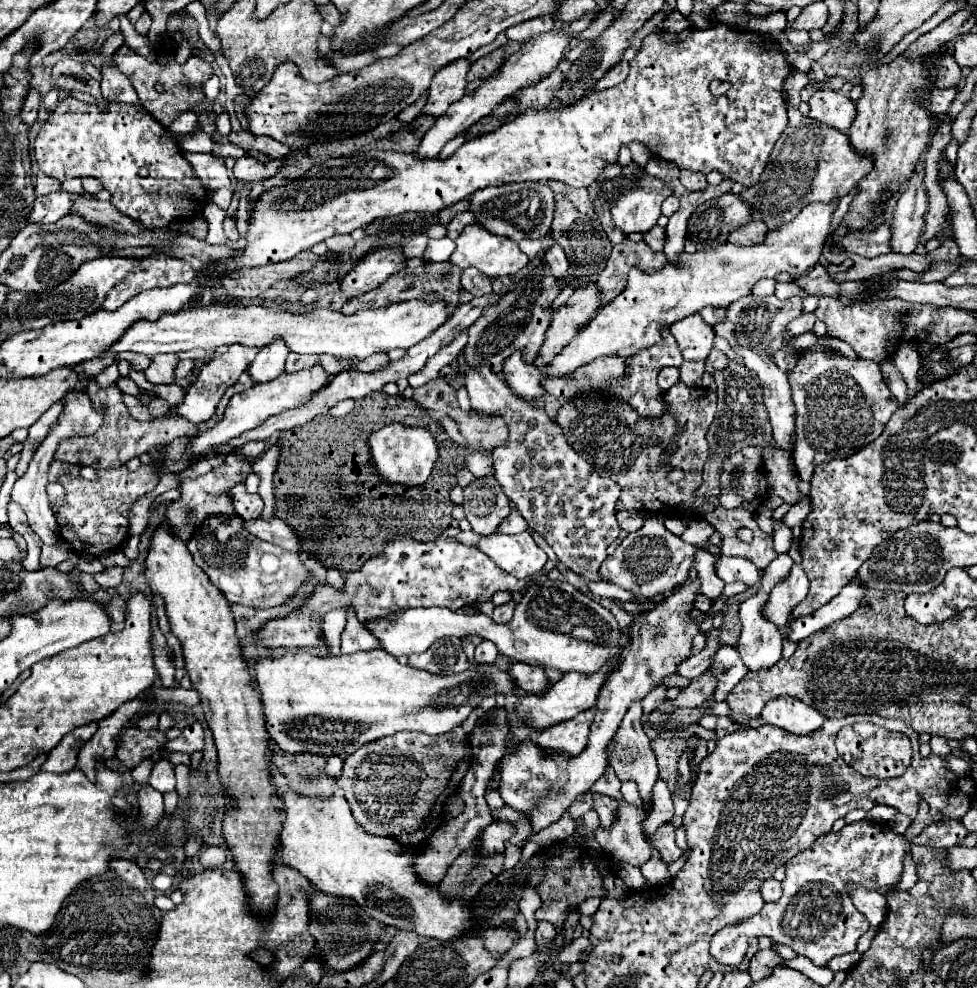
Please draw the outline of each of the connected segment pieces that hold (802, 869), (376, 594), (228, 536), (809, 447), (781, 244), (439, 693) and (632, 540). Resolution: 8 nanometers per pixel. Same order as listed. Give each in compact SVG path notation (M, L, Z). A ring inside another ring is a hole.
M858 821L846 825L838 833L820 837L810 851L802 851L786 863L782 897L776 903L764 903L762 911L752 919L728 925L712 937L712 957L724 965L738 965L744 959L748 939L760 935L788 945L796 955L808 957L818 967L826 967L832 957L854 953L858 939L868 931L870 923L850 903L846 885L850 885L850 881L864 885L866 889L896 885L902 877L906 847L908 841L902 835L892 833L888 823L874 821Z
M396 535L396 539L390 541L388 553L384 551L384 561L366 561L362 569L344 573L346 587L342 591L336 591L330 585L316 585L312 599L308 599L300 611L288 615L286 619L266 623L258 631L256 643L262 647L314 647L322 637L324 613L338 607L352 607L360 623L412 607L438 605L450 611L458 611L468 605L492 601L496 591L522 591L530 581L508 575L504 569L496 567L488 555L476 547L462 545L452 537L438 537L428 543L402 539L406 537Z
M208 519L206 535L200 535L198 531L196 537L190 539L188 551L212 585L216 585L230 603L256 609L276 607L288 603L288 599L292 599L298 587L308 579L304 561L296 551L286 551L278 545L260 541L242 527L240 519L232 519L228 525L218 519Z
M802 353L788 373L792 399L796 405L794 463L802 481L810 481L814 467L832 459L846 459L872 443L898 407L896 397L882 381L882 371L874 361L850 361L844 355Z
M810 203L790 223L776 231L770 231L762 245L738 247L732 243L724 243L714 251L698 251L694 255L682 253L678 267L668 263L658 273L650 275L644 275L638 267L632 267L626 289L612 303L596 311L594 319L578 331L578 335L562 349L560 355L556 355L552 365L544 369L528 365L522 361L520 351L508 357L504 361L504 379L508 387L522 399L538 401L544 395L544 389L540 385L542 377L564 377L576 367L586 365L602 355L618 355L624 359L632 357L640 349L660 343L660 329L664 325L672 325L686 315L700 313L706 305L728 307L736 299L750 295L758 279L776 277L782 271L790 275L806 273L812 265L818 263L822 255L824 243L828 239L830 217L836 205L838 203Z
M298 649L298 653L288 651L280 657L258 657L254 671L262 695L266 731L280 751L288 755L312 753L322 757L348 757L356 747L398 731L424 731L428 735L448 733L462 725L462 721L476 709L476 703L484 699L484 691L500 691L508 695L516 687L512 677L496 665L478 665L474 669L444 677L400 665L396 657L384 653L382 649L338 657L318 657Z
M648 517L642 525L642 529L630 533L614 551L612 557L608 557L602 567L600 575L614 583L620 585L636 595L642 597L652 597L656 593L670 591L674 585L682 585L688 579L688 571L696 559L696 551L706 549L716 555L720 555L720 545L704 543L704 545L688 545L684 543L678 535L670 533L664 527L664 521L660 517Z

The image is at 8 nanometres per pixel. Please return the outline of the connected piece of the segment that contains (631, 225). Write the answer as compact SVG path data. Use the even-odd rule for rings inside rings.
M654 175L636 177L636 185L622 187L618 197L608 197L616 227L626 235L650 231L660 217L662 201L672 193L674 189Z

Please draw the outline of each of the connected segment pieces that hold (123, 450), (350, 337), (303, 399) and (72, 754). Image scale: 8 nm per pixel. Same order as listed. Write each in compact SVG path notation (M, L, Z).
M88 379L88 395L92 403L96 403L96 407L106 409L104 423L100 425L100 431L96 431L96 435L82 435L80 439L64 439L64 443L60 443L60 447L56 449L56 461L74 463L80 467L88 465L94 469L116 469L126 465L132 457L140 457L142 453L148 453L152 447L158 447L160 443L170 443L182 435L196 431L196 425L192 425L182 417L172 417L172 415L162 419L152 419L150 423L136 421L124 407L122 393L118 391L116 385L108 389L100 389L94 379Z
M434 293L428 295L426 301L406 301L382 309L368 309L368 311L358 311L354 315L344 315L340 311L332 309L306 309L306 311L286 311L286 309L270 309L270 307L238 307L238 305L204 305L204 307L188 307L180 309L176 313L162 315L156 321L138 321L124 335L104 351L104 355L110 353L122 353L122 351L134 351L142 355L158 355L158 353L180 353L180 351L190 351L190 349L204 349L204 351L216 351L222 345L246 345L246 347L266 347L268 343L276 339L284 339L286 347L294 353L300 355L320 355L328 353L334 357L342 359L366 359L374 353L380 351L390 351L396 347L410 349L412 345L420 343L426 339L430 333L434 333L440 325L446 323L446 305L436 299Z
M314 365L314 367L302 369L298 373L282 373L280 377L276 377L276 379L272 379L268 383L252 385L250 389L234 395L230 405L228 405L228 409L226 409L224 419L214 429L204 431L204 433L200 433L200 437L192 439L192 443L190 443L192 459L200 457L200 455L206 455L210 449L220 447L222 443L228 443L230 439L238 437L240 433L244 433L248 429L254 429L254 427L262 425L272 415L278 415L282 411L288 411L288 409L294 409L294 407L300 407L300 405L308 403L312 399L312 395L318 393L322 387L326 387L330 381L332 381L332 377L324 371L324 367Z
M82 729L66 735L58 747L54 747L50 753L48 753L48 759L46 763L42 765L44 771L50 771L50 773L64 773L64 771L72 771L76 767L76 757L78 757L78 751L82 747L82 743L76 743L76 737L80 737Z

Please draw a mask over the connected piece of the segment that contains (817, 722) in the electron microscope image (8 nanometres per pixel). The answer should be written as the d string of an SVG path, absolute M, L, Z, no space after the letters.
M778 697L766 703L762 711L762 721L780 727L792 735L808 735L822 727L824 717L816 709L804 705L798 699Z

